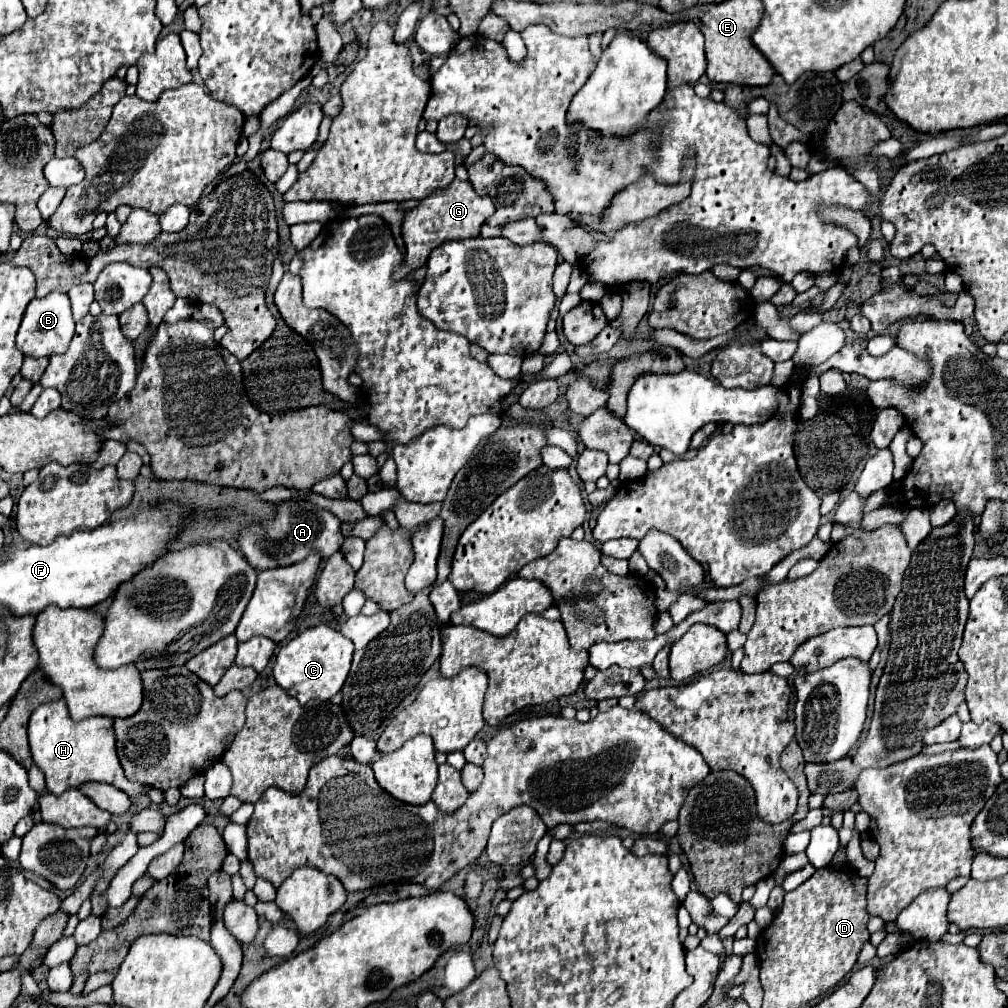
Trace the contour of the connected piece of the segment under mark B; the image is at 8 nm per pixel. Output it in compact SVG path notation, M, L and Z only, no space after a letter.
M49 293L43 299L35 297L27 305L27 311L23 315L23 323L17 333L17 347L25 355L51 357L53 353L65 353L65 349L69 347L69 343L73 339L73 333L75 333L75 321L71 315L69 297L65 293Z

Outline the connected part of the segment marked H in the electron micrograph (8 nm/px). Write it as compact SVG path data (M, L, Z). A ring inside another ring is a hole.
M53 701L39 705L29 719L29 745L33 753L33 763L45 773L47 791L53 795L63 795L71 787L79 787L87 781L109 783L129 797L149 795L153 789L145 783L131 783L117 759L113 721L109 717L87 717L79 723L71 721L65 701Z

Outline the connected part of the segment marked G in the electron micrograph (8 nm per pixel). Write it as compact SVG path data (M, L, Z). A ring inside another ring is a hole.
M453 179L453 183L445 189L433 191L429 197L419 201L417 207L409 209L403 219L403 241L405 241L405 261L403 265L393 273L395 279L405 279L411 271L427 263L429 253L449 241L449 239L465 239L465 237L477 237L481 225L485 223L487 217L491 217L495 211L495 205L489 195L479 195L469 181Z

